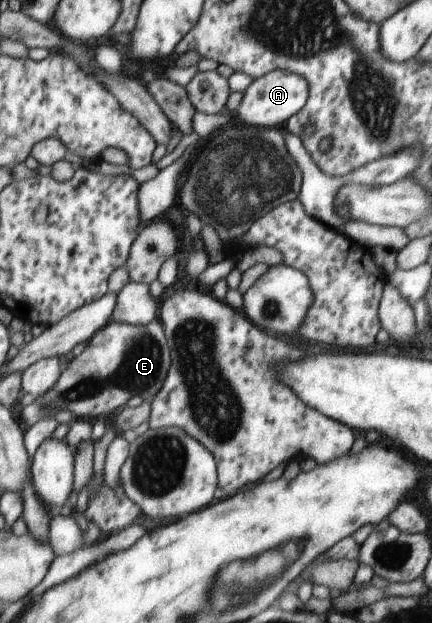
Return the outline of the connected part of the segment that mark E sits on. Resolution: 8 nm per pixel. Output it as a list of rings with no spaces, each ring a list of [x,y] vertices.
[[[158,318],[146,326],[112,320],[94,334],[80,356],[67,359],[64,372],[52,390],[22,407],[20,421],[30,428],[38,419],[52,418],[55,410],[69,410],[80,418],[102,419],[106,414],[116,414],[135,396],[151,402],[163,392],[161,386],[171,366],[166,333]]]

